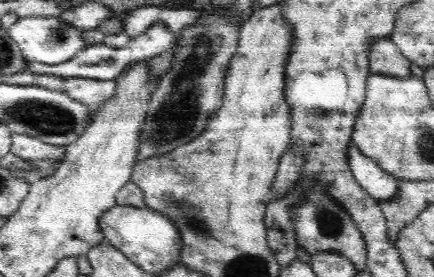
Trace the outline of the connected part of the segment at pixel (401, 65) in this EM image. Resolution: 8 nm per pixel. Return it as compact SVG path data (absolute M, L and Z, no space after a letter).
M390 36L373 40L368 55L369 69L372 73L387 74L406 78L412 75L411 62L406 58Z

